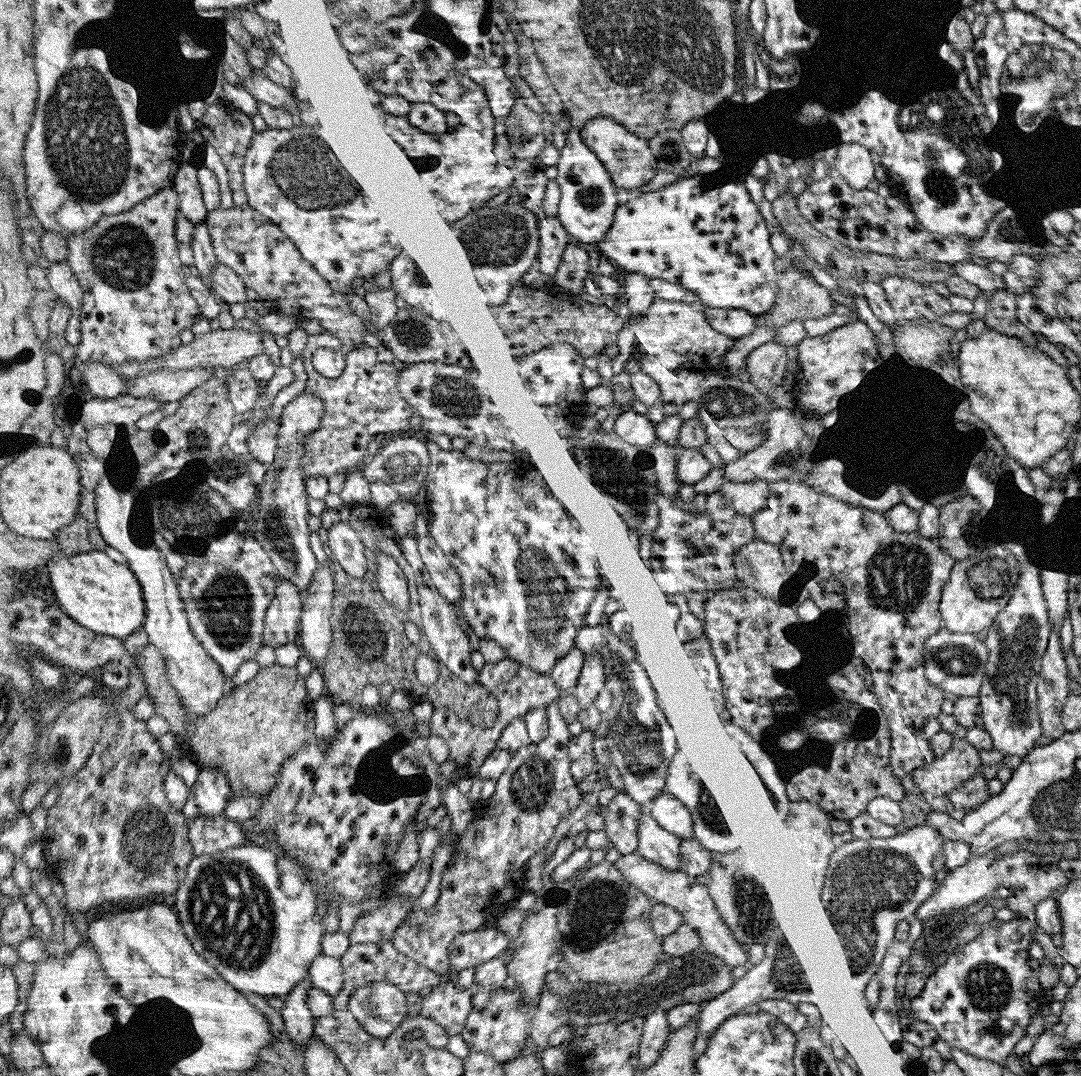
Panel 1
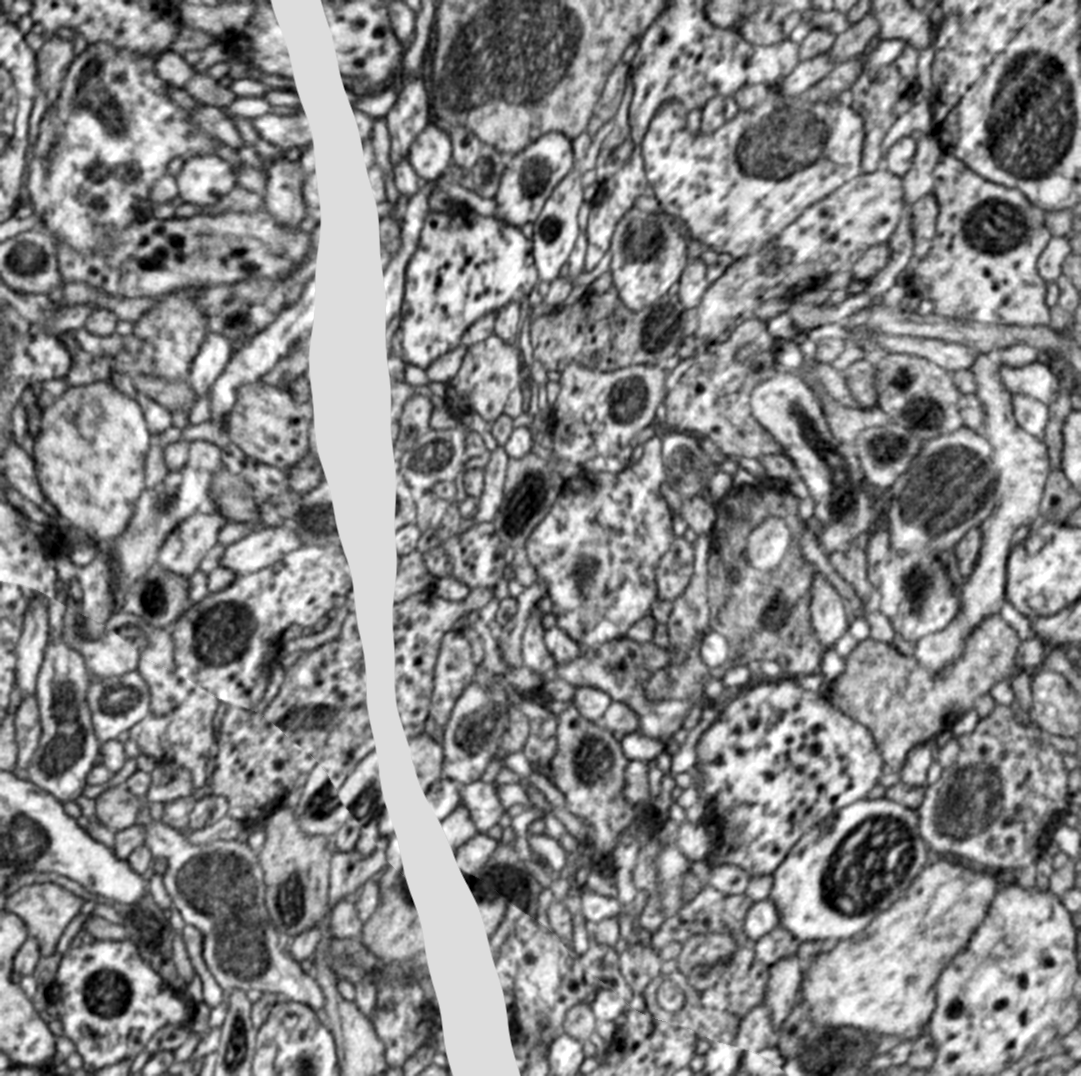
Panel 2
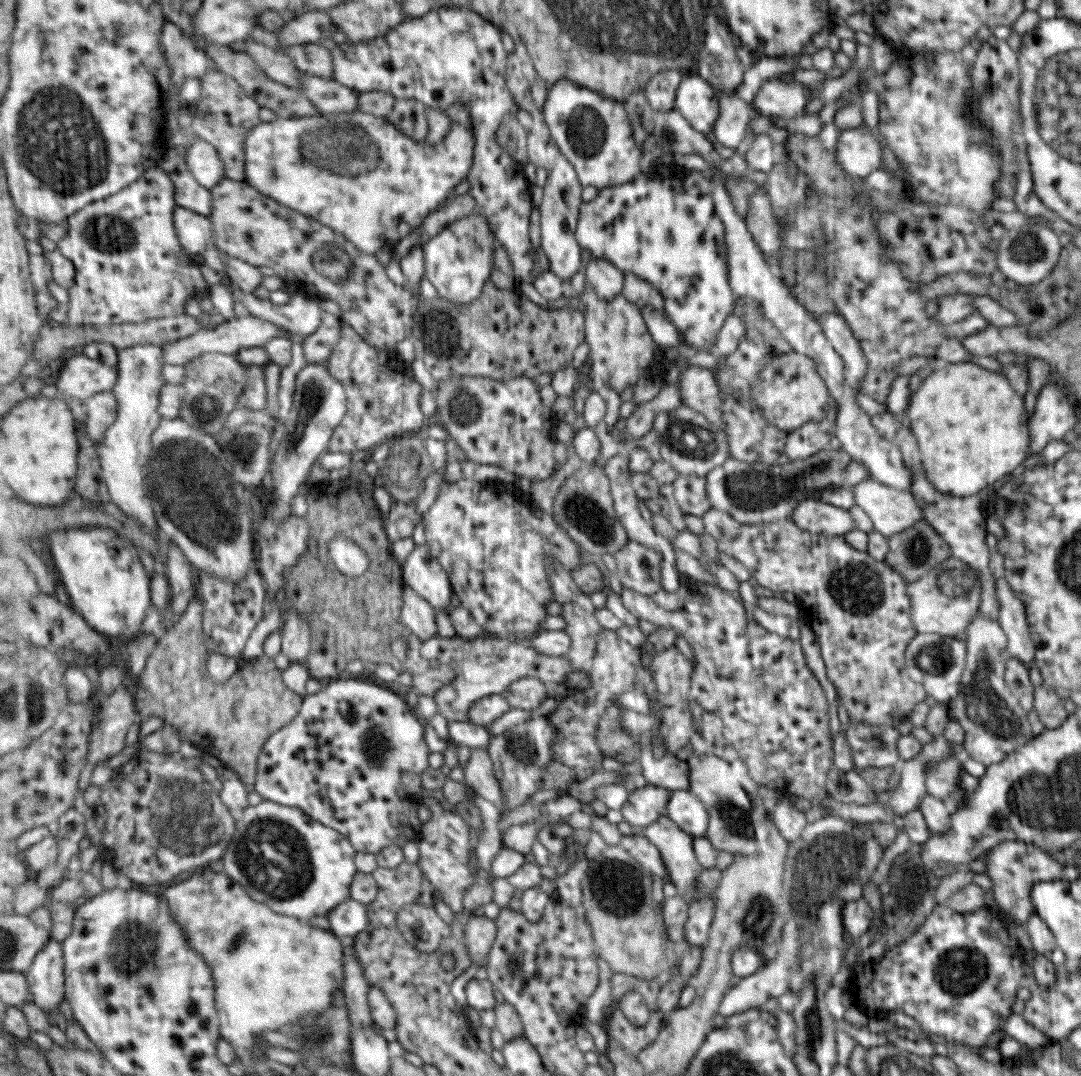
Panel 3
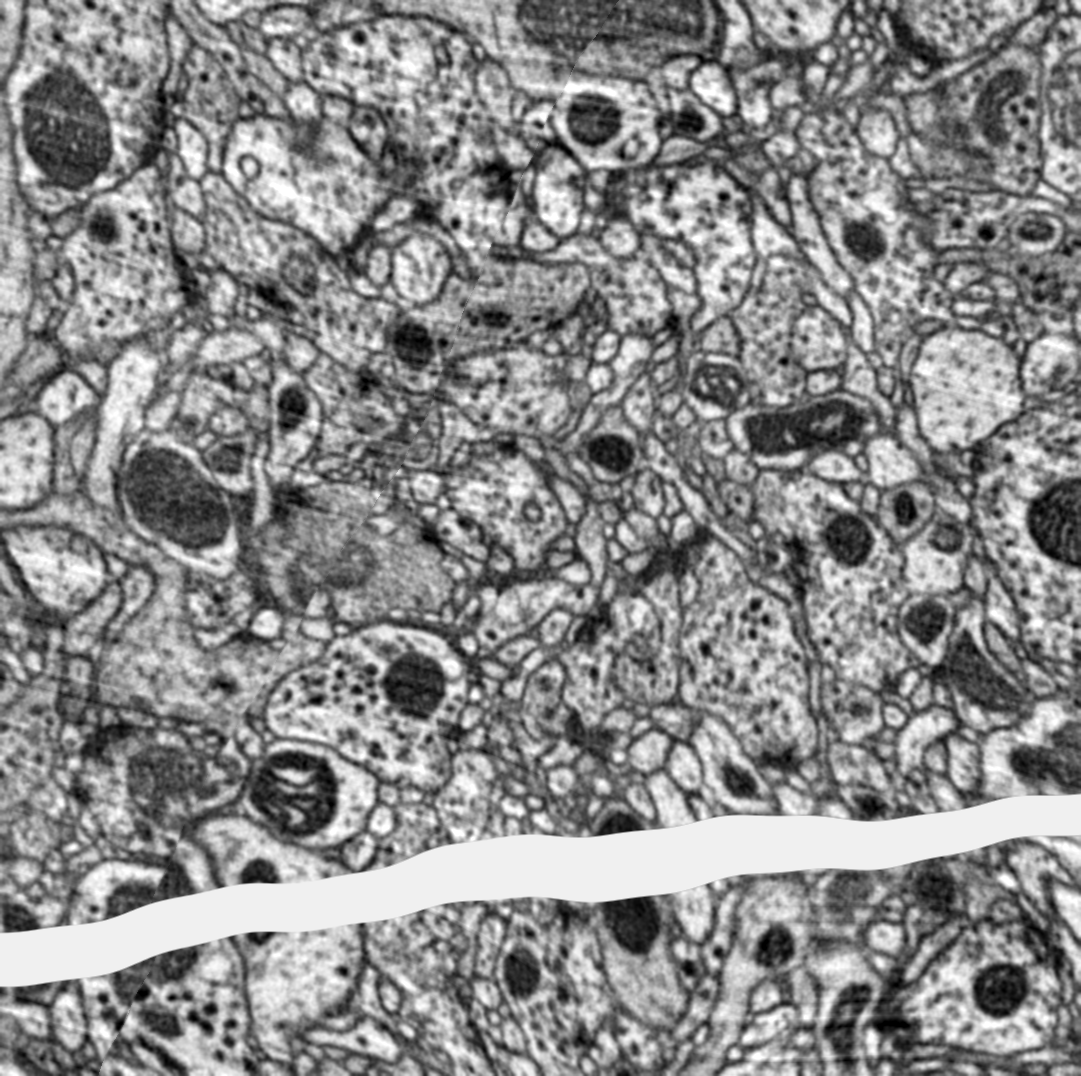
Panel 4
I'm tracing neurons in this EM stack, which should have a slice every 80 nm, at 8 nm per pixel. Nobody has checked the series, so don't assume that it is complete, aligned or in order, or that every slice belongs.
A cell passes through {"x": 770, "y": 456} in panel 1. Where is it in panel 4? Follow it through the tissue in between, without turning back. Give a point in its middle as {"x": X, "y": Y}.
{"x": 788, "y": 439}

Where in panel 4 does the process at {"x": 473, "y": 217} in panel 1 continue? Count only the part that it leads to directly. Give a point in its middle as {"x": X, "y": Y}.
{"x": 419, "y": 269}

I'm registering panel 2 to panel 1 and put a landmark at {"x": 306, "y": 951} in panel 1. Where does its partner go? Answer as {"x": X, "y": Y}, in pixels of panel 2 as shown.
{"x": 785, "y": 899}

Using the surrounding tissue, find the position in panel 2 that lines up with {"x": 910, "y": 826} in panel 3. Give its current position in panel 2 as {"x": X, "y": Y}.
{"x": 147, "y": 857}

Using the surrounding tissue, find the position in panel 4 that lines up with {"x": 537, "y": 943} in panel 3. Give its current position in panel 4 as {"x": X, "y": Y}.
{"x": 544, "y": 956}

